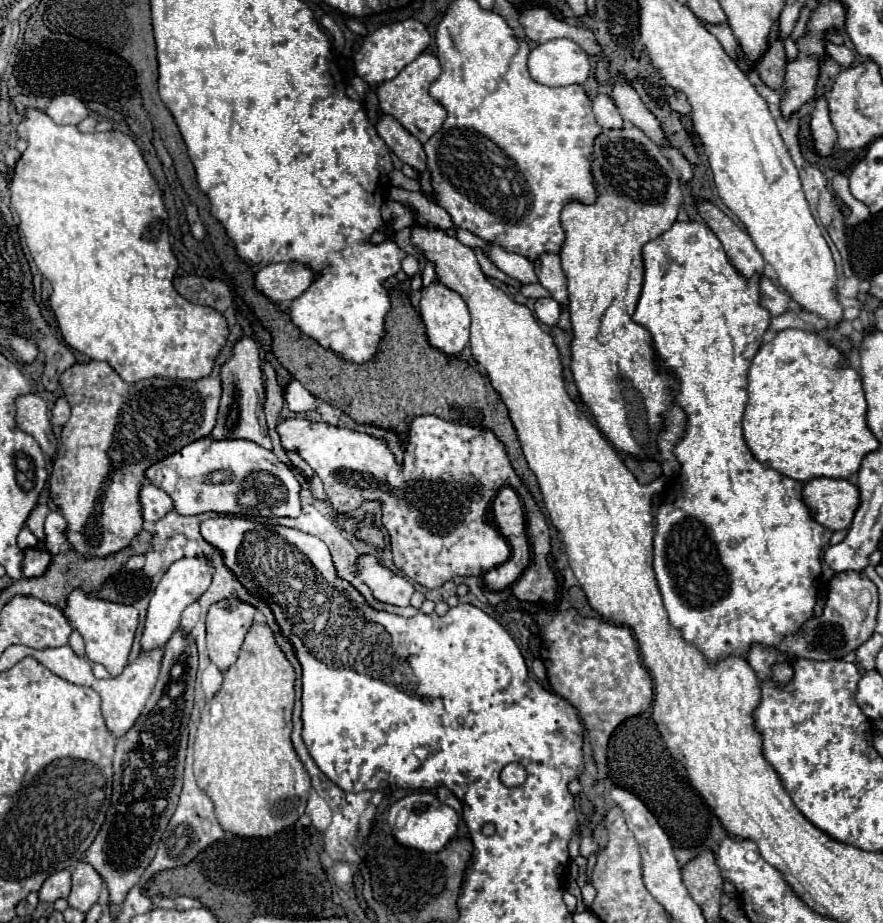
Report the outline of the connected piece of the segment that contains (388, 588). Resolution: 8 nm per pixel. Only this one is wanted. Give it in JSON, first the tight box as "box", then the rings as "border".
{"box":[356,555,414,607],"border":[[[358,555],[356,571],[360,581],[370,587],[378,601],[398,607],[410,605],[410,597],[414,593],[412,583],[406,577],[382,567],[374,555]]]}

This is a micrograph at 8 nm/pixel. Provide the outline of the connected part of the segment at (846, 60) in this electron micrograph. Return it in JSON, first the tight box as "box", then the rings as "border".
{"box":[826,43,854,67],"border":[[[828,43],[828,45],[826,45],[826,51],[828,51],[828,55],[830,55],[834,61],[838,61],[838,63],[844,65],[844,67],[852,65],[852,61],[854,61],[854,53],[852,53],[846,45],[832,45],[832,43]]]}

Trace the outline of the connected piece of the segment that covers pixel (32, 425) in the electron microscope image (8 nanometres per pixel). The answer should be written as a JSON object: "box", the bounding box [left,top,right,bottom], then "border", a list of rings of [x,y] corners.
{"box":[14,393,54,455],"border":[[[28,393],[14,399],[16,403],[16,425],[20,431],[32,435],[46,455],[54,455],[54,431],[48,419],[48,407],[42,397]]]}

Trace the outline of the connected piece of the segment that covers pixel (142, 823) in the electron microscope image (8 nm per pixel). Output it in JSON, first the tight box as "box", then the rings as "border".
{"box":[84,631,198,905],"border":[[[176,631],[164,647],[164,659],[156,687],[134,727],[116,739],[114,791],[106,821],[84,859],[108,885],[110,903],[118,905],[136,885],[152,861],[158,841],[176,809],[182,789],[182,771],[188,741],[188,719],[194,701],[198,651],[190,637]]]}

